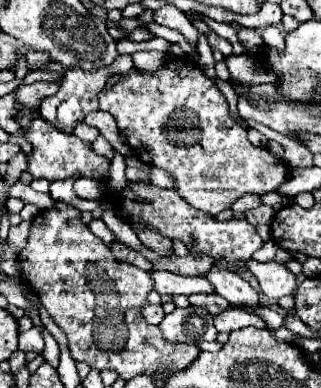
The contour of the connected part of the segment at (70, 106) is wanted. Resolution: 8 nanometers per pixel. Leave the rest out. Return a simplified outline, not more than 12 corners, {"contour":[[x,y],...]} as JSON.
{"contour":[[131,55],[111,69],[73,67],[55,95],[41,99],[41,117],[71,133],[97,111],[97,91],[111,75],[135,69]]}

